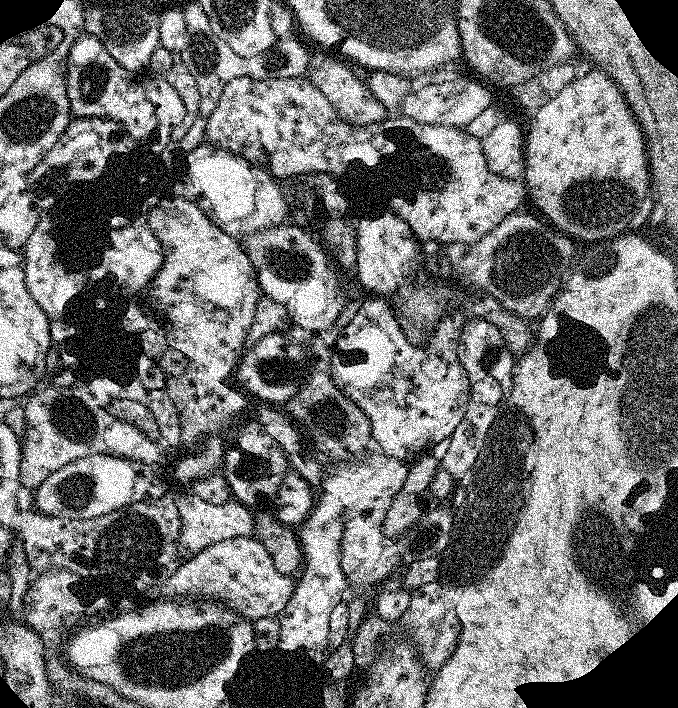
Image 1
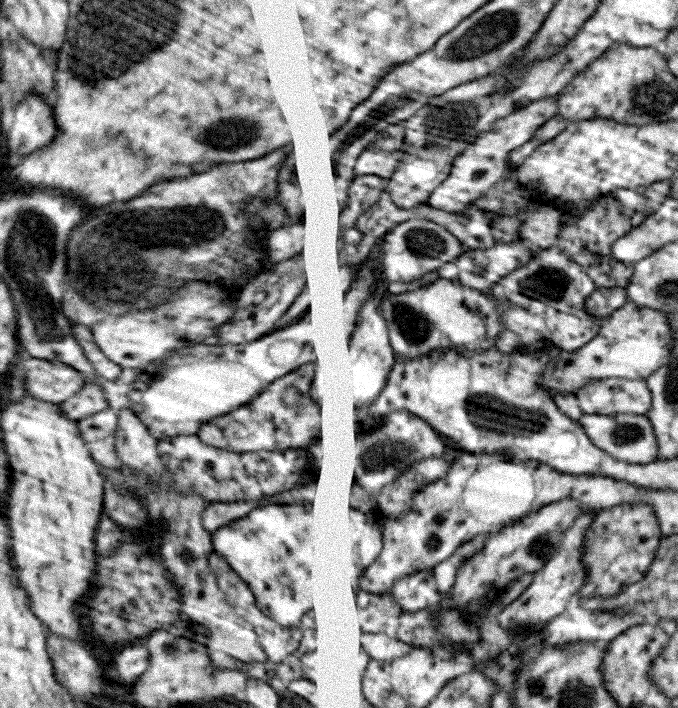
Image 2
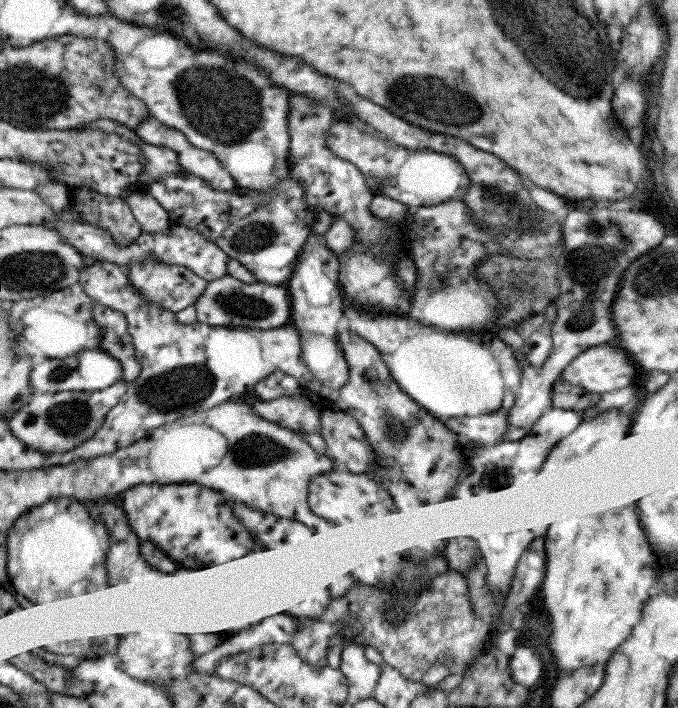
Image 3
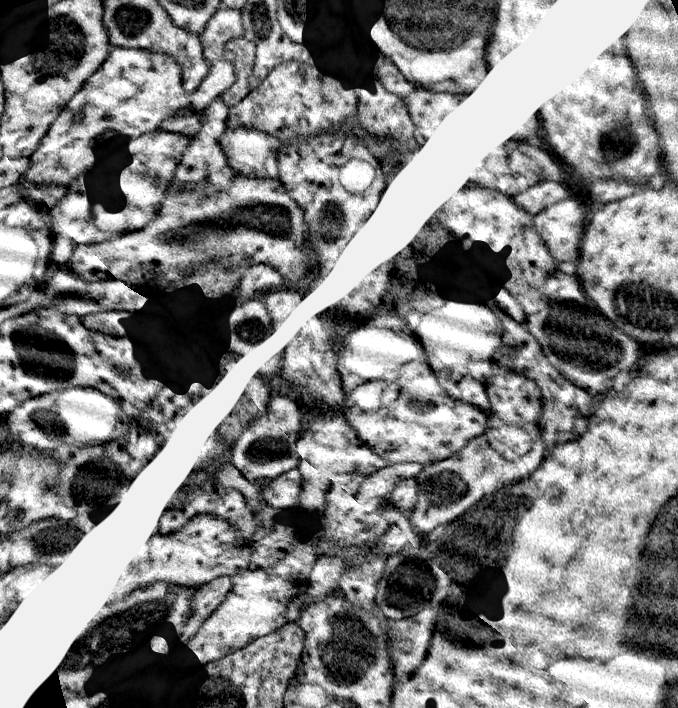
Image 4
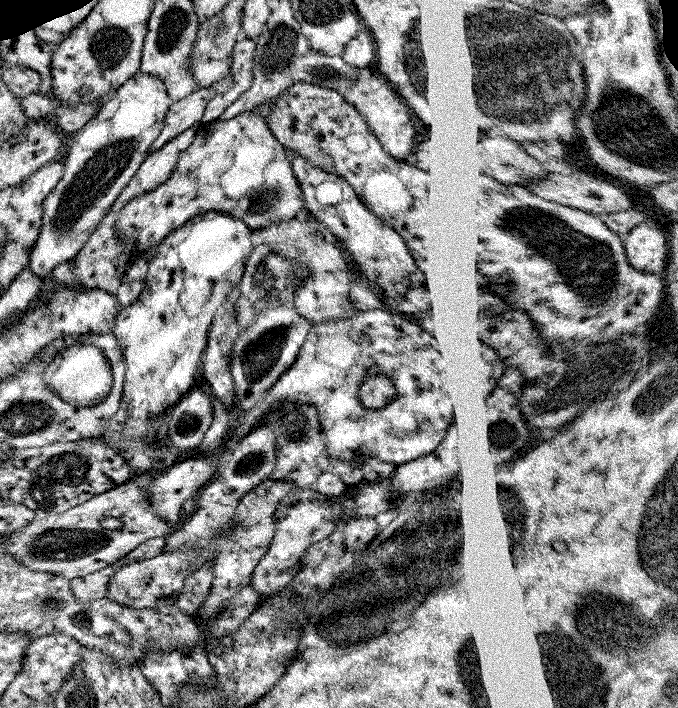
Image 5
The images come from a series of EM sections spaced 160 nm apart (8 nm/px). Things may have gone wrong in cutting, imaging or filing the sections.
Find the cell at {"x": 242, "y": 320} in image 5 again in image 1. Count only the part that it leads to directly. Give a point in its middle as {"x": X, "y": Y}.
{"x": 269, "y": 317}

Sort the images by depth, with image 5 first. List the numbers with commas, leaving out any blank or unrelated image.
5, 1, 4, 3, 2

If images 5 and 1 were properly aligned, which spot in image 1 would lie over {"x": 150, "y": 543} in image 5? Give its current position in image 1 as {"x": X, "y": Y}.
{"x": 272, "y": 626}

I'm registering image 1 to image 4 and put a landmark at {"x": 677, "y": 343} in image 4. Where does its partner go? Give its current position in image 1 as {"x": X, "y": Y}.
{"x": 633, "y": 241}

